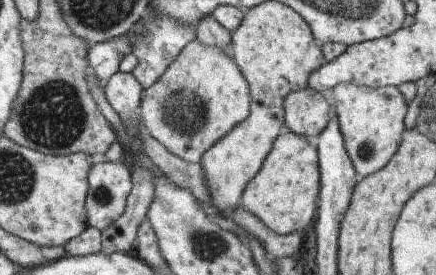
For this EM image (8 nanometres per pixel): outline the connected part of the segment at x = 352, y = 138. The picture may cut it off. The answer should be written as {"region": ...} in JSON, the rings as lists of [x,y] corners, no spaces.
{"region":[[[339,83],[332,88],[332,103],[343,144],[358,177],[383,168],[398,147],[404,125],[406,104],[401,91],[394,86],[369,88],[353,83]]]}

